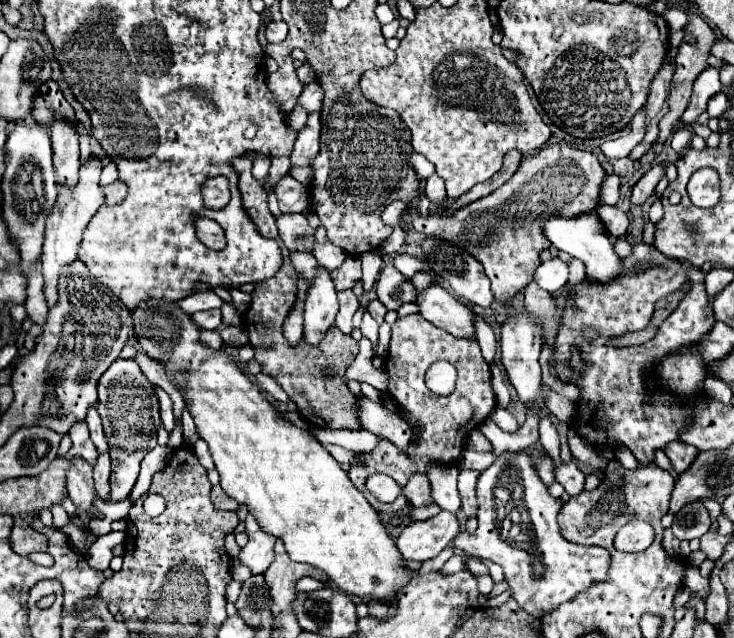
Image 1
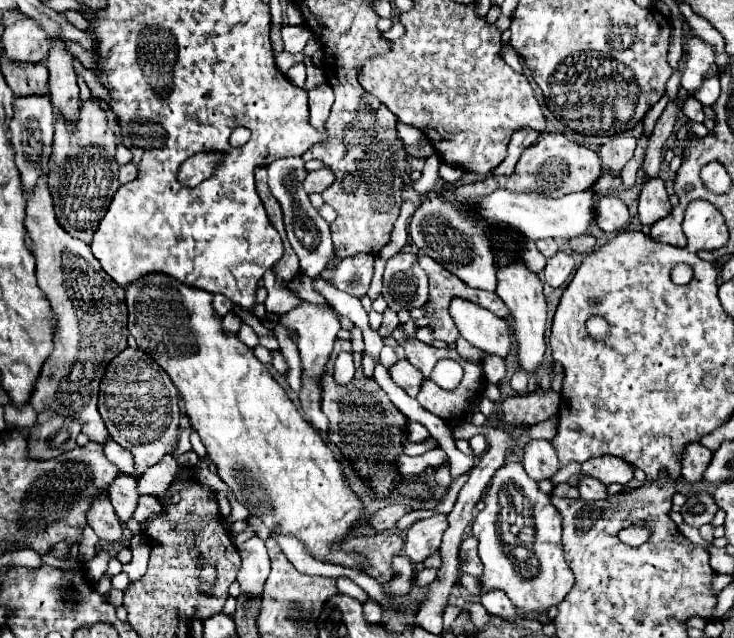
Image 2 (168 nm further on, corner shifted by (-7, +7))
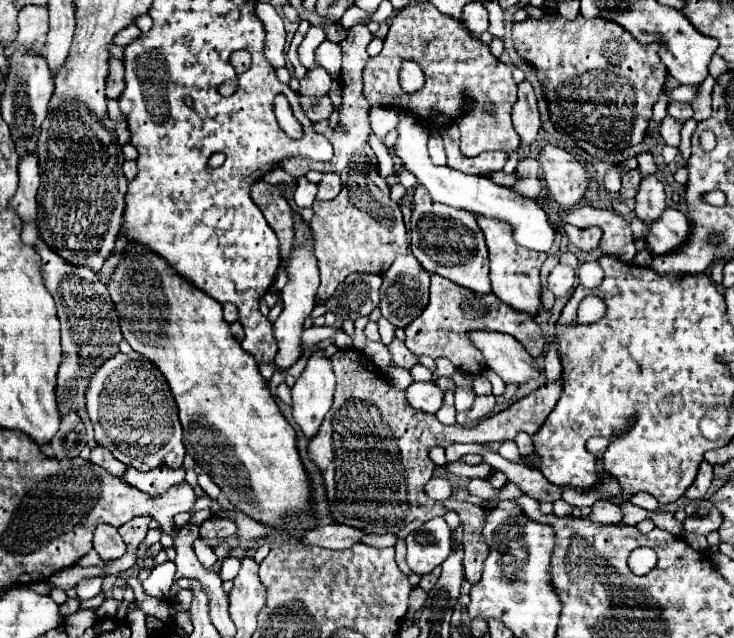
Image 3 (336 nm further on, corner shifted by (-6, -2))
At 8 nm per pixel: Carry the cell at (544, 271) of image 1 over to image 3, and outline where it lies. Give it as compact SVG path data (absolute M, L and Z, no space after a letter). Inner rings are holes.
M557 265L549 275L549 291L557 297L567 297L575 289L575 269L567 265Z

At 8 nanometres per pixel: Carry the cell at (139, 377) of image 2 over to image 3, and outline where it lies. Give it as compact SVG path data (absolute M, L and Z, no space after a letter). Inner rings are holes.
M125 353L113 355L91 375L85 391L85 399L87 399L89 417L95 427L95 441L107 447L115 459L137 471L151 471L161 465L179 469L183 465L185 445L183 445L183 429L177 417L177 405L163 373L151 361L133 359L131 355Z

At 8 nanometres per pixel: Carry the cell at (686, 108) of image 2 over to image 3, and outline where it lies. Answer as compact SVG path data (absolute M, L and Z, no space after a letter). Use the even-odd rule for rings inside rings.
M671 101L671 103L667 105L667 115L671 115L671 117L677 119L677 121L687 121L687 119L691 119L693 109L691 109L689 103L683 103L683 101Z

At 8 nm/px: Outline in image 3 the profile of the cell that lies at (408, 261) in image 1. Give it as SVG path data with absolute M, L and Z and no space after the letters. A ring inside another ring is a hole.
M431 275L431 299L425 311L407 325L405 333L405 345L413 355L427 355L431 359L447 357L461 373L465 375L479 375L483 369L487 369L487 363L483 361L481 351L471 343L469 333L471 331L499 331L515 337L527 351L531 351L531 357L541 357L545 349L545 335L543 329L535 323L535 319L529 313L519 313L513 307L499 301L493 293L479 295L471 289L465 289L461 285L455 285L453 281Z

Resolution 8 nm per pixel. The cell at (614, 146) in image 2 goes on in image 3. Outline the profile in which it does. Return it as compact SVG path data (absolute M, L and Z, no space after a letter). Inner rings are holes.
M611 163L609 171L605 173L603 179L603 189L607 193L617 193L621 189L621 171L619 171L619 163Z

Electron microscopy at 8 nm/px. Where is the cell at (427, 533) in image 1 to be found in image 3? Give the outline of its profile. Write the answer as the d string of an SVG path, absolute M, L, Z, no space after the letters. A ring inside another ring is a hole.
M443 517L429 519L407 535L407 563L417 575L427 575L451 553L451 531Z

